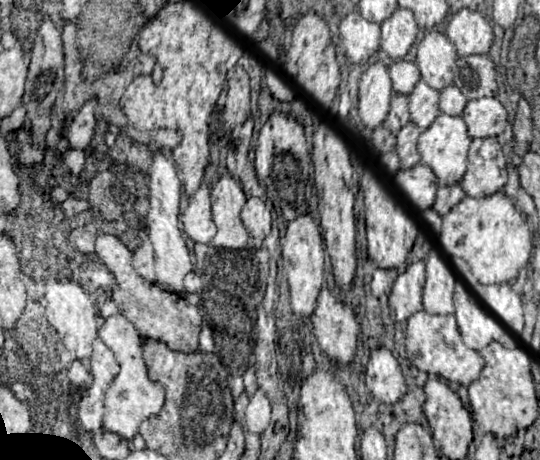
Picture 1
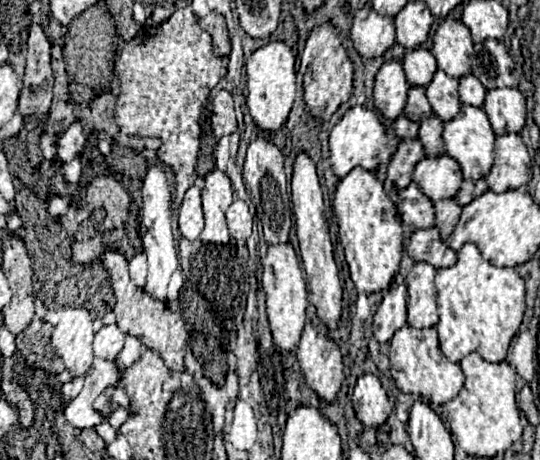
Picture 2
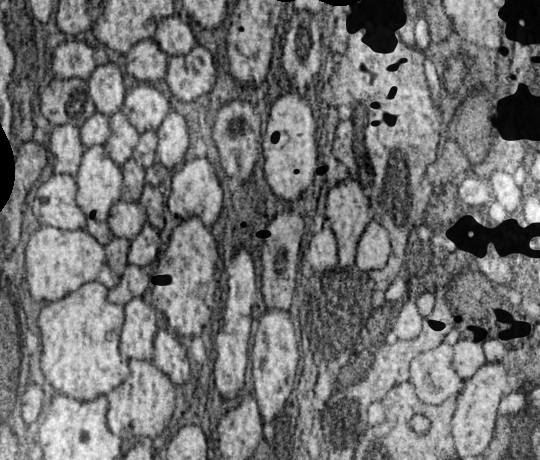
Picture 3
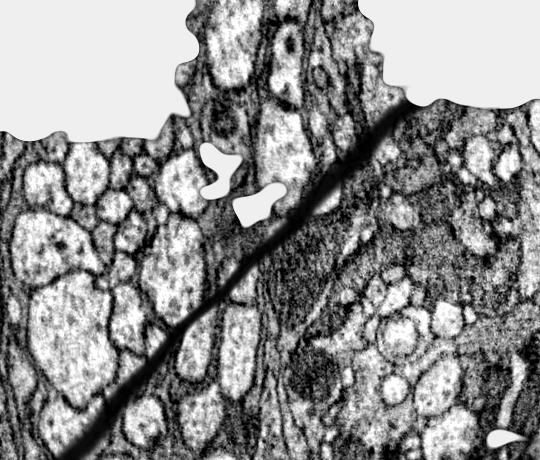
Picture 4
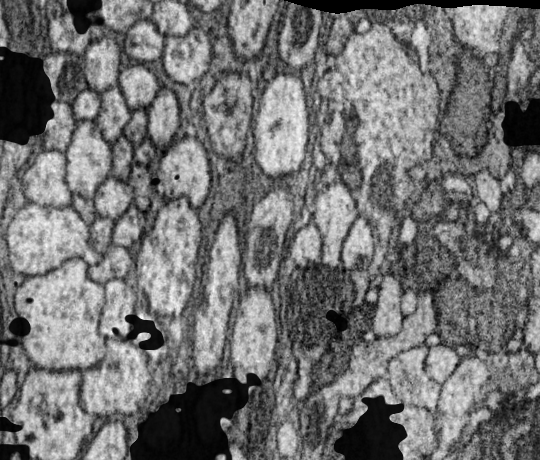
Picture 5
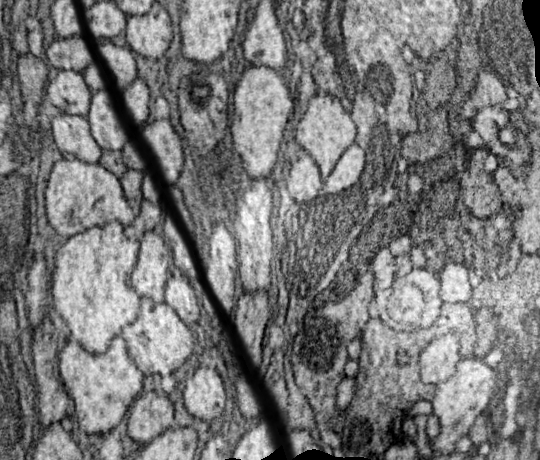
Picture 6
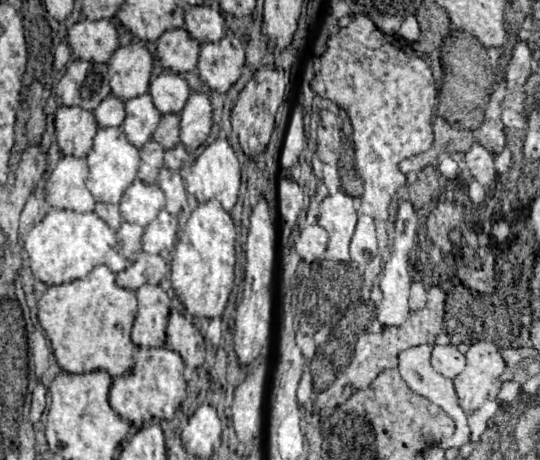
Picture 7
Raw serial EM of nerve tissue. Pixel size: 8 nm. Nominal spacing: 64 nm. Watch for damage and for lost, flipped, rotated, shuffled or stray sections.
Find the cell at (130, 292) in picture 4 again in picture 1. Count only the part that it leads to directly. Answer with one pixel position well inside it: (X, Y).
(438, 295)

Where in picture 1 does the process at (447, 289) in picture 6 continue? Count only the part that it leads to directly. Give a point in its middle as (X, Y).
(131, 398)

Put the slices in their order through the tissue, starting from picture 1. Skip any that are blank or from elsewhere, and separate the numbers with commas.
1, 2, 7, 5, 3, 4, 6

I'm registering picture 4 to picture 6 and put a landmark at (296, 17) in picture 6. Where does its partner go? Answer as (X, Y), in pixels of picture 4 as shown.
(315, 69)

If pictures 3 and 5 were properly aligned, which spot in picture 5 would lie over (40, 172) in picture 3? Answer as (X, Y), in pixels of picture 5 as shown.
(29, 149)

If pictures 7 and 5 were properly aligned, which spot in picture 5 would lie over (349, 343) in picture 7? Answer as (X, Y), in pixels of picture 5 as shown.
(343, 353)

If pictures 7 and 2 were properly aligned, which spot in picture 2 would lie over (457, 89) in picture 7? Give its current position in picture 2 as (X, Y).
(96, 69)

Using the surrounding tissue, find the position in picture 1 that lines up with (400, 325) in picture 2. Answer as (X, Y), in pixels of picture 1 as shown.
(415, 311)

